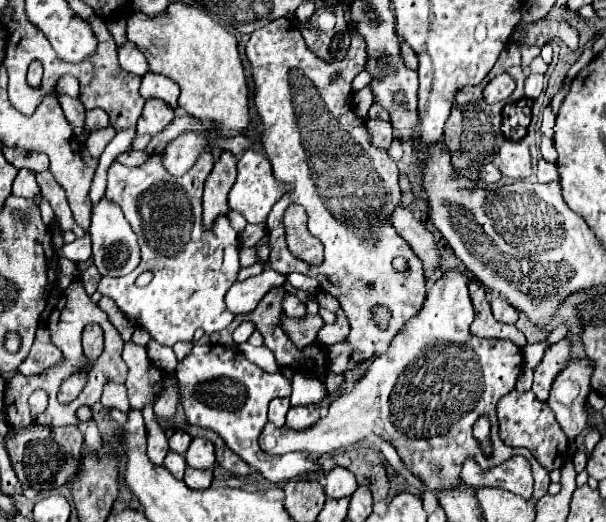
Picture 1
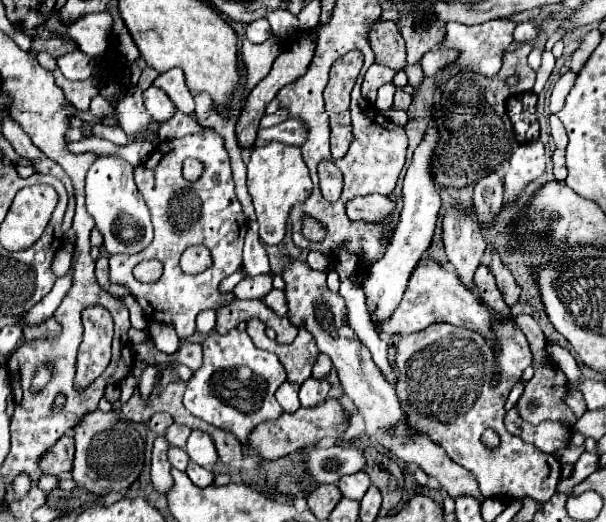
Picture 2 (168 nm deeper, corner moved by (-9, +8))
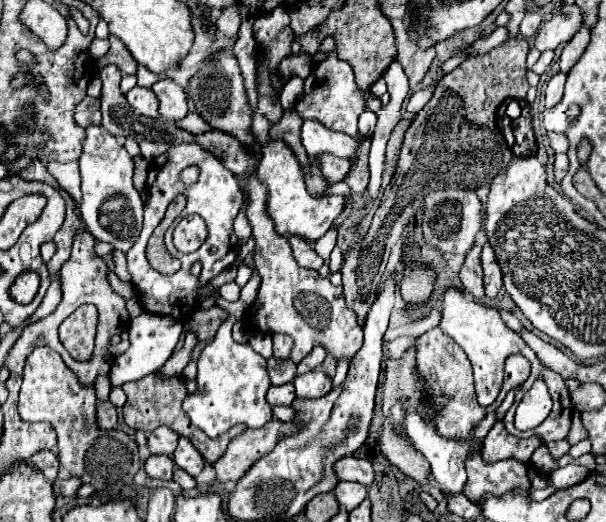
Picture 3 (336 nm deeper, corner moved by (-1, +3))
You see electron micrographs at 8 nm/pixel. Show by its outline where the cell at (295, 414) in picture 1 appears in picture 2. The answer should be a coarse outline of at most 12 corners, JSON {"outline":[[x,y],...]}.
{"outline":[[306,379],[300,387],[302,407],[318,407],[326,401],[328,385]]}

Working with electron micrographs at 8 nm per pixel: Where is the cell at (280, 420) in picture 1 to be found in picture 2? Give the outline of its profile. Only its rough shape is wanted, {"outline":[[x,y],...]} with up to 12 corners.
{"outline":[[284,381],[276,399],[286,413],[300,407],[298,385]]}

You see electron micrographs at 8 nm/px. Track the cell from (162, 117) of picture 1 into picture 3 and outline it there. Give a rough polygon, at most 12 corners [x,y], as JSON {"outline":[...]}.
{"outline":[[132,88],[130,106],[144,116],[158,118],[158,100],[150,88]]}

